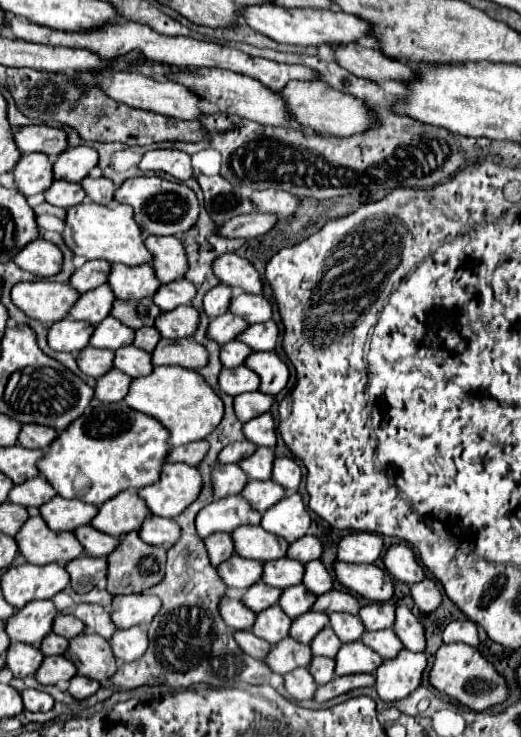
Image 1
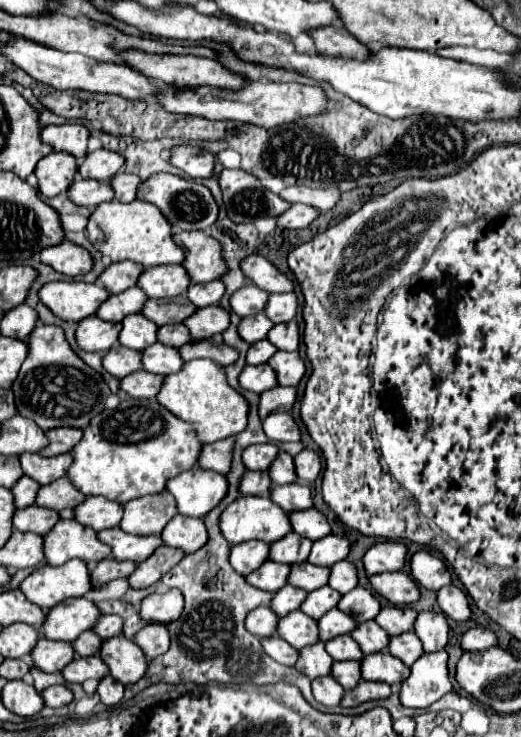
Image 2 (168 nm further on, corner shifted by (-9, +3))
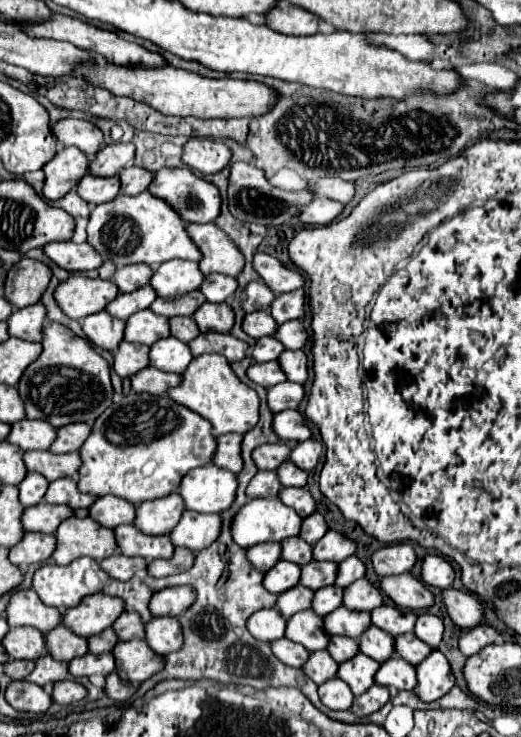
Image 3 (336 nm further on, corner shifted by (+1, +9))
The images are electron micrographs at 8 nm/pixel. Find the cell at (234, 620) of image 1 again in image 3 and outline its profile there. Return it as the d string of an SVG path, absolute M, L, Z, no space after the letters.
M262 609L262 611L254 613L254 617L250 617L248 629L260 641L276 641L276 639L284 637L286 619L274 609Z

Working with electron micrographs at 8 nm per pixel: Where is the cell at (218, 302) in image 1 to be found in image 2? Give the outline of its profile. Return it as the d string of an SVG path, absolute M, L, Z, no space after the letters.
M246 285L240 287L232 297L230 297L230 307L234 313L238 313L240 317L246 315L256 315L264 309L264 303L268 299L268 293L258 289L256 285Z

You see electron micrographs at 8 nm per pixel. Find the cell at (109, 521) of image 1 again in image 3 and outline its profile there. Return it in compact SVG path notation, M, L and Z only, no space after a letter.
M178 493L162 497L158 501L144 501L138 505L138 517L134 525L146 535L168 535L186 511L184 501Z

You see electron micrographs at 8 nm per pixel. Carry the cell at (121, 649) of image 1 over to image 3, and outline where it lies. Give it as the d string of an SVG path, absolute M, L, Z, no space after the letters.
M154 617L146 623L146 643L158 655L168 655L182 649L184 633L180 621L176 617Z

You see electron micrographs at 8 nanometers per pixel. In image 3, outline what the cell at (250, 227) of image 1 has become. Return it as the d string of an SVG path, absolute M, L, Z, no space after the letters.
M316 197L306 209L302 209L300 219L308 225L326 225L338 219L338 215L344 211L344 205L340 201L332 201L326 197Z

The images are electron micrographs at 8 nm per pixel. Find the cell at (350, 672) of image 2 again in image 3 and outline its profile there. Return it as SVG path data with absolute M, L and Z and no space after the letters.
M358 653L358 657L352 657L350 661L344 661L338 669L338 677L342 681L346 681L352 689L352 693L358 697L362 693L366 693L366 689L370 689L376 681L374 675L380 669L380 663L374 661L372 657Z

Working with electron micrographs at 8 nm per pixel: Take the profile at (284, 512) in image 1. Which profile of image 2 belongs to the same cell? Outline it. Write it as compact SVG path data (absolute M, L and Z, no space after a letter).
M310 507L306 511L292 511L288 513L288 517L292 523L292 531L304 535L310 541L316 541L330 533L330 525L326 517L316 507Z

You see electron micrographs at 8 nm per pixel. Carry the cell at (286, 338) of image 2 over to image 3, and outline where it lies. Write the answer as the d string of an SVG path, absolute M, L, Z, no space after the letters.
M288 321L280 325L276 335L286 345L286 349L302 349L308 341L308 333L300 321Z

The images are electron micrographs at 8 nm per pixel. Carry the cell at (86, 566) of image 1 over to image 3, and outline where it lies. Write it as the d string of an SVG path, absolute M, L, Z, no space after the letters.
M116 553L114 557L104 559L100 565L112 579L128 581L128 579L132 579L136 575L136 571L144 571L148 561L142 559L142 557L126 557L122 553Z

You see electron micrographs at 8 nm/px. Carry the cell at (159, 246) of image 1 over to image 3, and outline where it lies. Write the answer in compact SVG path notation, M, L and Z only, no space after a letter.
M214 223L206 225L186 225L190 237L202 251L200 269L202 273L224 273L230 277L236 277L244 269L244 255L234 245L234 241L228 237L226 231L222 231Z

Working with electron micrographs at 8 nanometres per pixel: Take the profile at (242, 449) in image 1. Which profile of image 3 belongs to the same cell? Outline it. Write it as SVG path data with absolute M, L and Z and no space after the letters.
M284 443L274 445L260 445L252 453L260 471L276 471L284 461L290 459L290 447Z

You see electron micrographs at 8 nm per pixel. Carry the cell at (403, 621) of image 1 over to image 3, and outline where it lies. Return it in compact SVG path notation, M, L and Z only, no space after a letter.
M422 613L418 615L418 621L416 621L416 627L414 627L414 633L424 641L428 643L430 647L438 647L440 641L442 641L442 633L444 633L444 623L440 617L436 615L430 615L430 613Z

